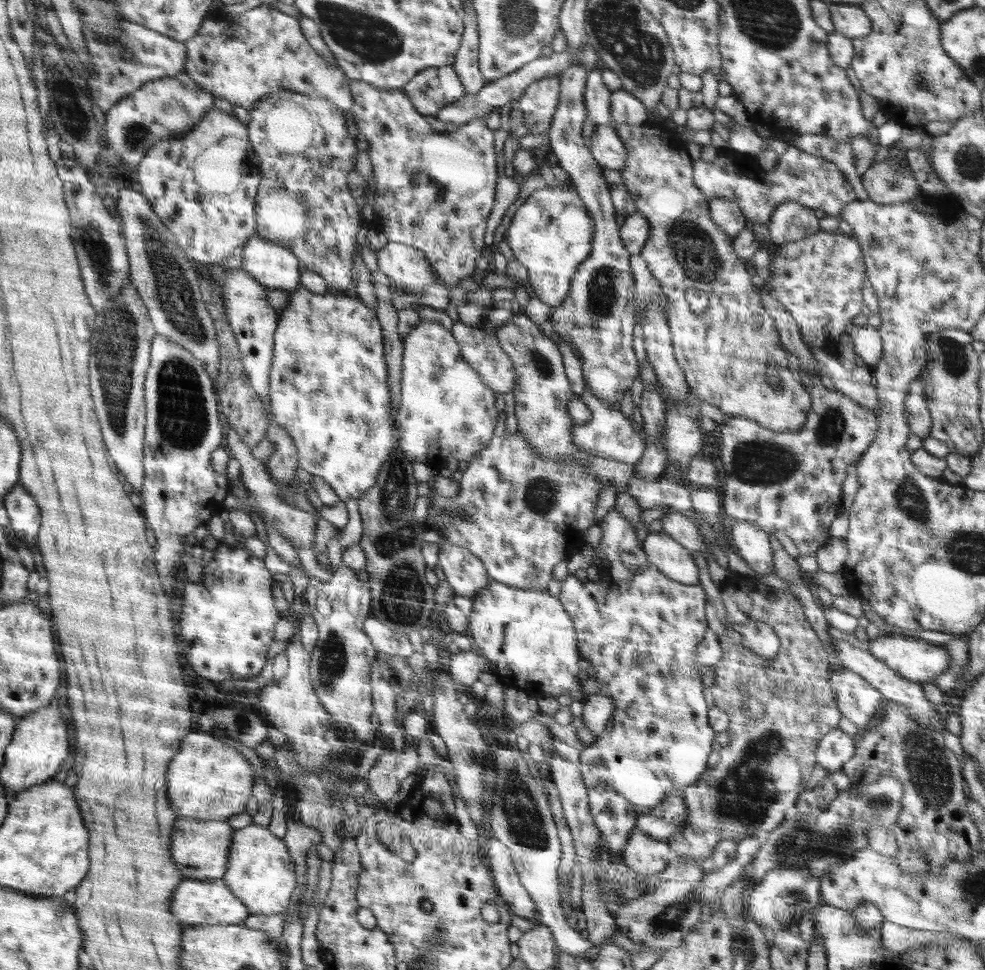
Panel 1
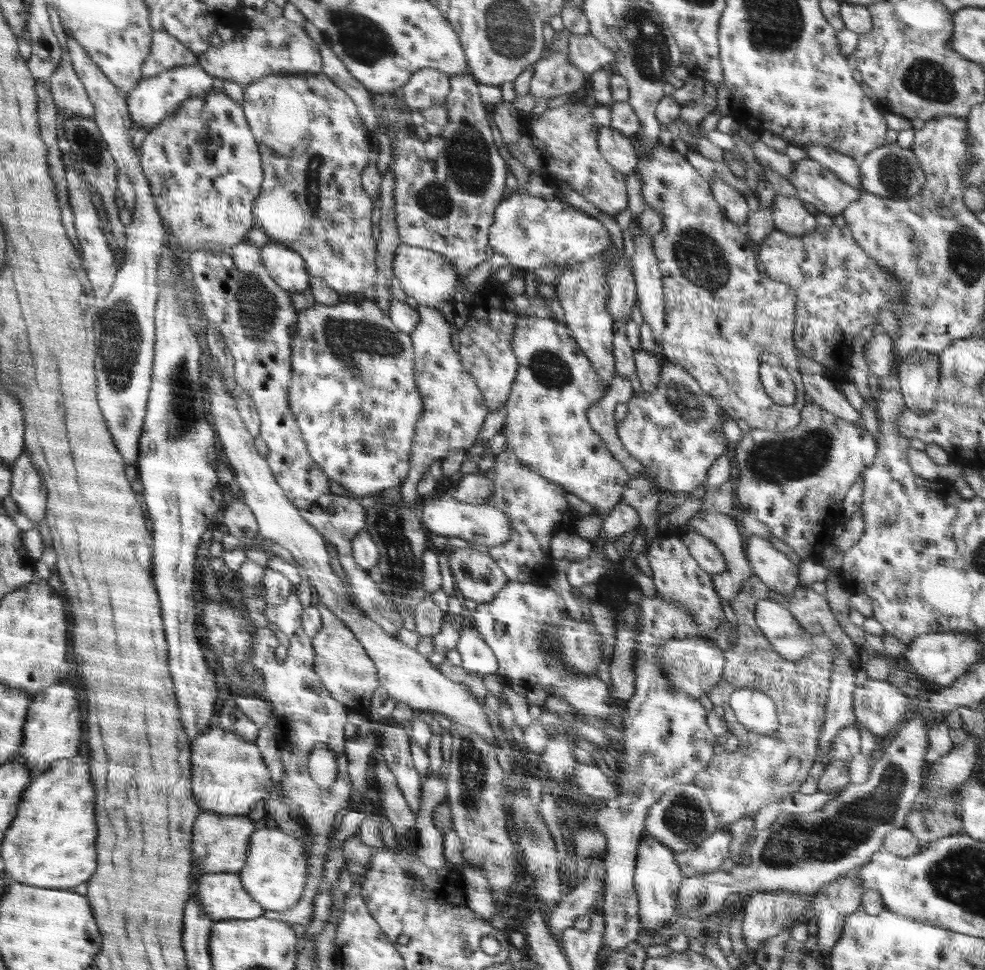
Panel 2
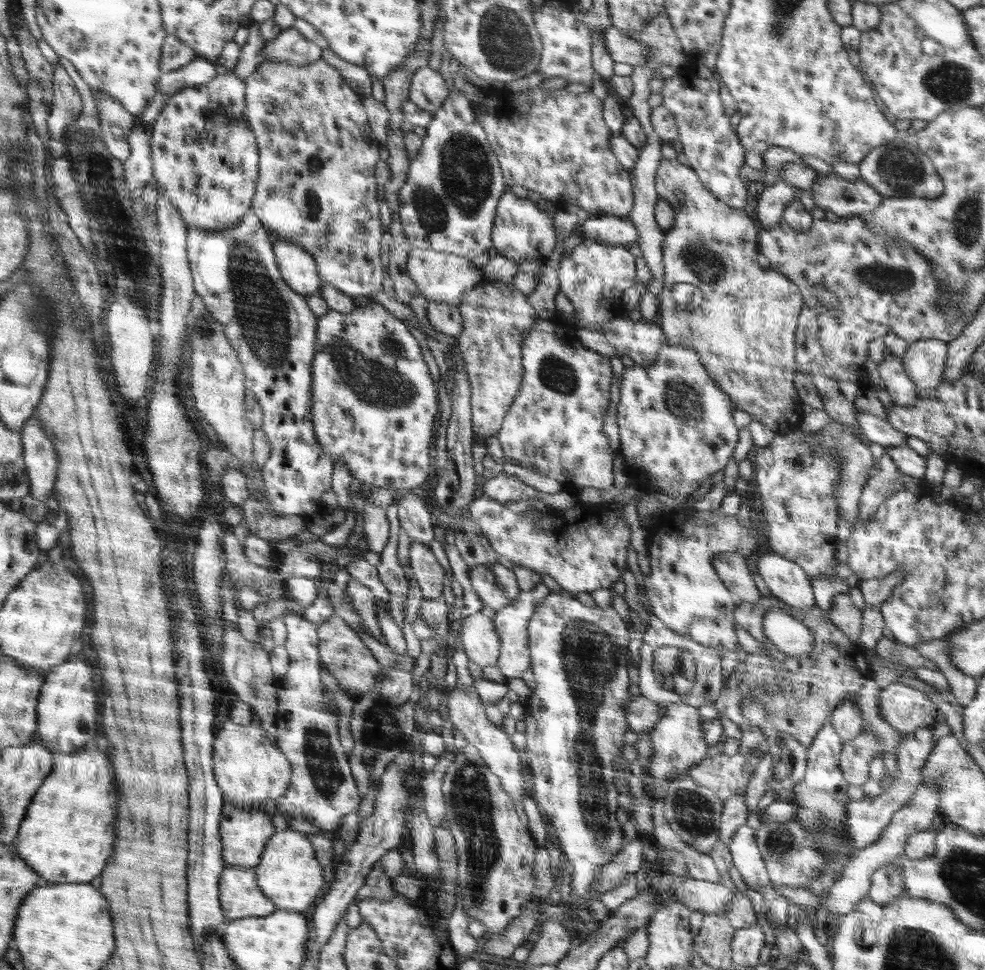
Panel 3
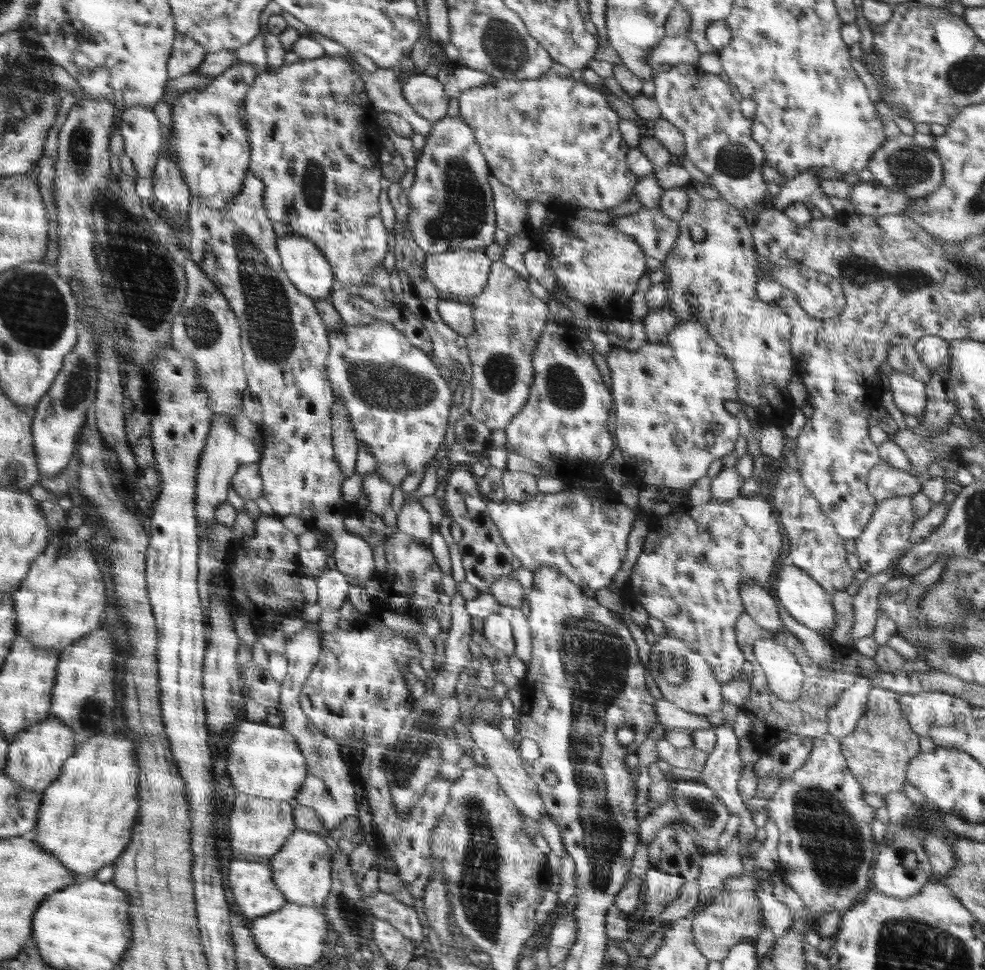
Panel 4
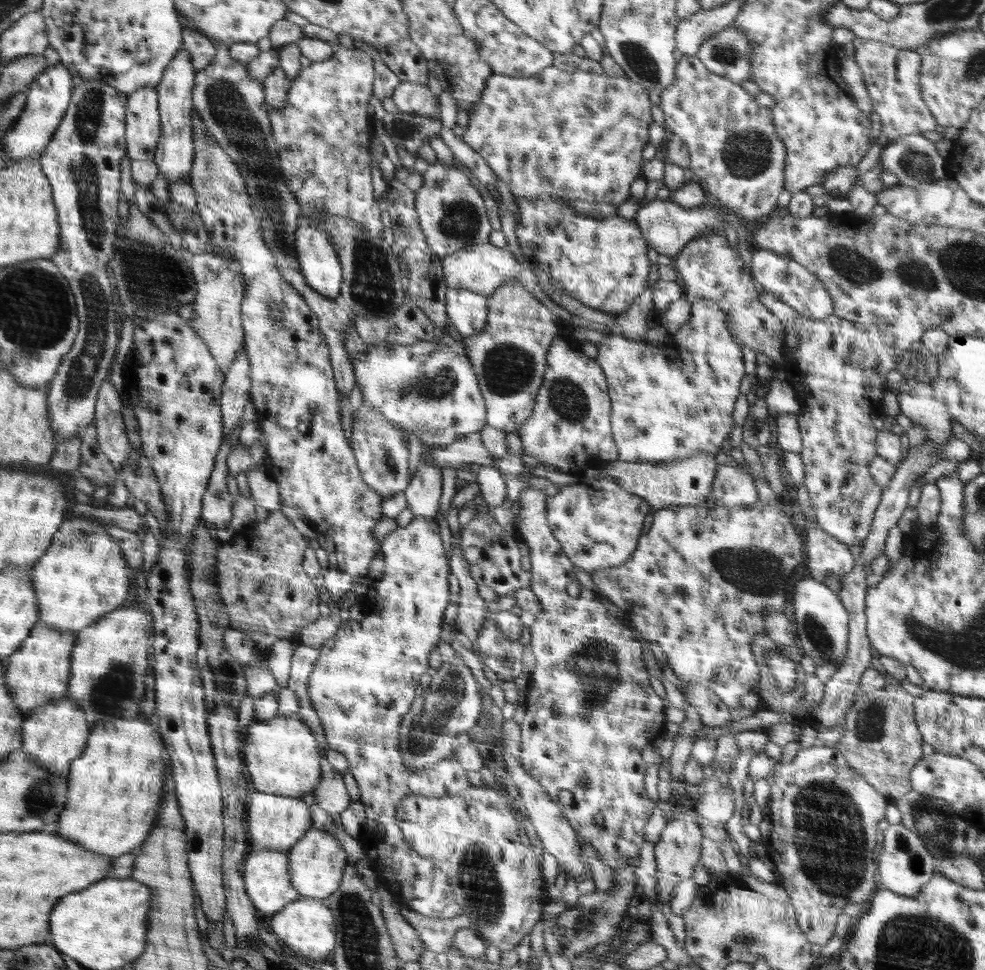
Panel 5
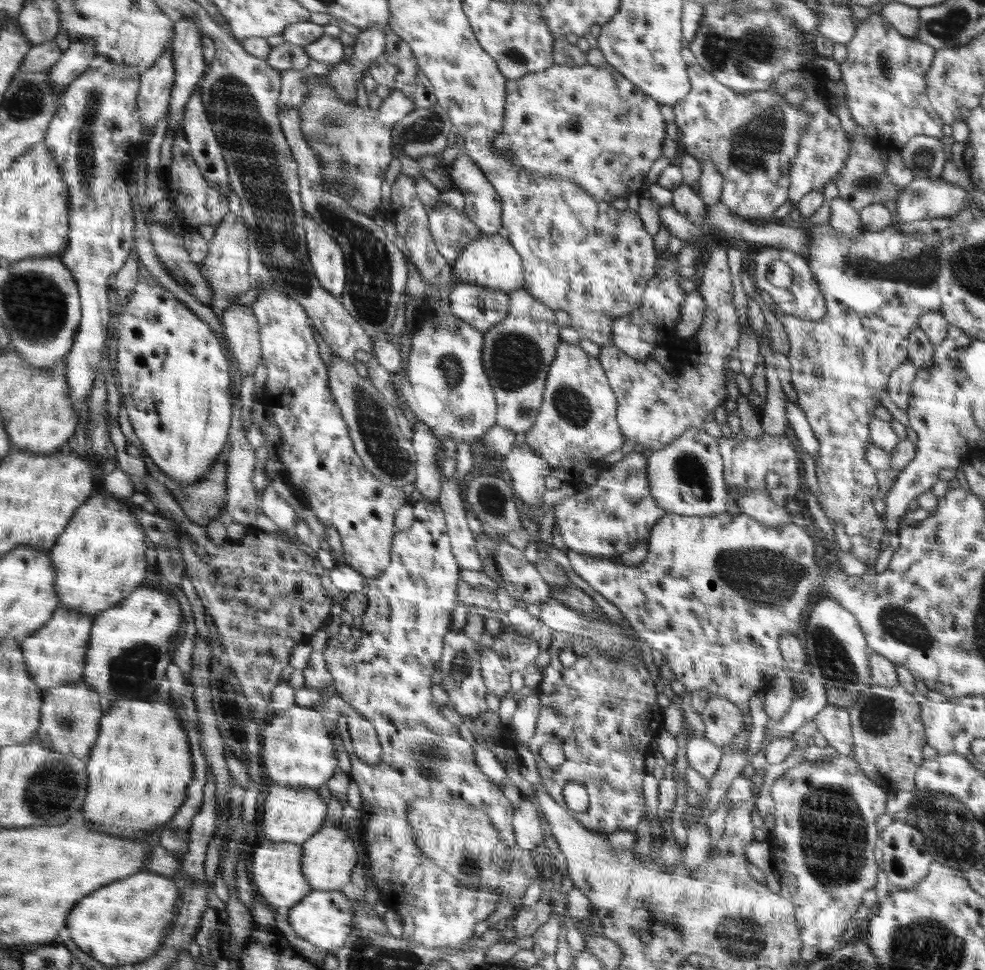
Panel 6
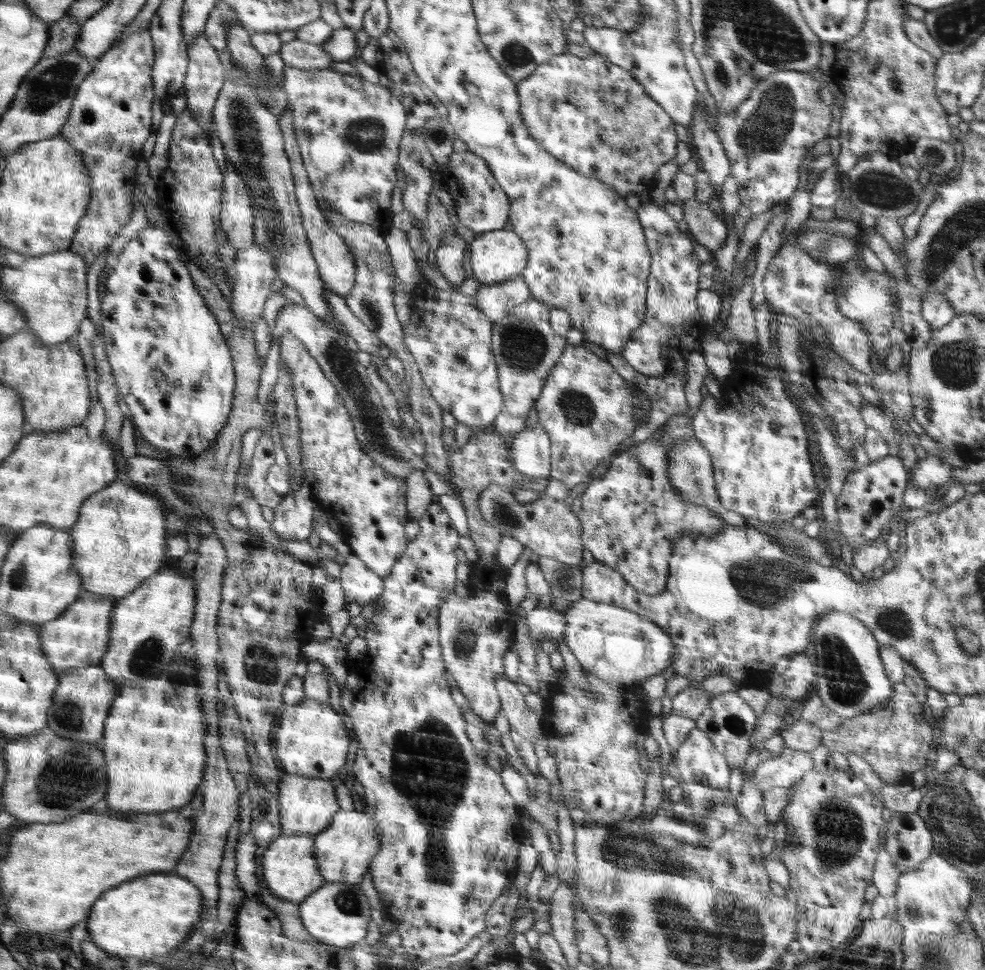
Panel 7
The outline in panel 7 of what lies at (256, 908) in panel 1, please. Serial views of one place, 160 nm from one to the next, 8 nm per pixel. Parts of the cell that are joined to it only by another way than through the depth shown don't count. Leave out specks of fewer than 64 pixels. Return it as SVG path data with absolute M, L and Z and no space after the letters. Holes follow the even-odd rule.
M365 809L360 812L356 810L342 810L332 820L329 828L314 836L318 838L318 863L320 863L321 874L325 882L348 882L350 884L360 883L360 878L370 870L372 860L381 850L381 831L377 828L377 821L370 814L365 814Z

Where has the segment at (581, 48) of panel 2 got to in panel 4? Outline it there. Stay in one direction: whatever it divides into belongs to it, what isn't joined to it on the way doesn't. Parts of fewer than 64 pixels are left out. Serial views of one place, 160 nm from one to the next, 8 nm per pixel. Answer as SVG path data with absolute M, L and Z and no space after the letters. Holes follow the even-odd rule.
M687 33L665 36L647 54L647 64L656 69L660 69L662 64L670 64L673 67L680 63L696 63L698 59L695 42L687 37Z

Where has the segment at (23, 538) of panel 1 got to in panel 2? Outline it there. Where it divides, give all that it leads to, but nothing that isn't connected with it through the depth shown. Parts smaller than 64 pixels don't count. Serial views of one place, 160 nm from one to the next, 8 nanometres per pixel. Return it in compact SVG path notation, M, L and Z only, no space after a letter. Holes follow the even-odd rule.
M23 452L12 466L12 490L9 494L26 518L38 524L48 510L48 489L30 454Z

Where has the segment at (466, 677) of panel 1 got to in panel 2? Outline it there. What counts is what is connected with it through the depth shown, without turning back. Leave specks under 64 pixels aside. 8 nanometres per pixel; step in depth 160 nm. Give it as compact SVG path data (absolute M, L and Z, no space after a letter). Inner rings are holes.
M472 617L461 620L460 638L456 644L456 650L462 657L462 666L470 674L494 673L498 669L497 659L484 638L474 629Z

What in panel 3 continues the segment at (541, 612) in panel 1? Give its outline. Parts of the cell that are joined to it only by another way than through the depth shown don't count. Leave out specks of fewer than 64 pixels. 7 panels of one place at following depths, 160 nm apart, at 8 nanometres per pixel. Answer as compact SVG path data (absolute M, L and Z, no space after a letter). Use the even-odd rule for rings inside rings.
M541 581L541 583L538 583L538 586L534 585L528 592L520 591L510 604L496 611L496 616L493 618L494 627L496 627L496 633L498 633L500 641L502 641L497 666L500 672L504 674L504 677L506 677L506 681L510 679L522 679L522 674L526 670L531 669L530 652L528 650L528 622L532 619L537 604L549 596L550 593L550 589ZM639 696L632 698L630 706L625 708L626 724L632 732L641 735L652 729L662 715L663 708L660 704Z

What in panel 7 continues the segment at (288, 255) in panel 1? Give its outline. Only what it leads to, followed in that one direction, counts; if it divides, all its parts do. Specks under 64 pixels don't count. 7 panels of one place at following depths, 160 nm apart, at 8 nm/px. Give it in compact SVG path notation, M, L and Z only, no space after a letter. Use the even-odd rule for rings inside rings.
M290 106L281 114L279 122L281 130L284 132L285 154L289 156L289 162L292 164L297 203L300 204L301 210L301 223L304 224L308 241L312 246L313 258L317 261L317 271L320 272L321 281L324 281L324 287L328 287L328 290L335 292L338 296L346 296L354 288L354 274L356 274L355 256L352 256L350 248L348 248L342 236L331 229L325 220L325 216L321 213L317 199L314 198L314 191L304 169L296 136L294 136L292 109Z

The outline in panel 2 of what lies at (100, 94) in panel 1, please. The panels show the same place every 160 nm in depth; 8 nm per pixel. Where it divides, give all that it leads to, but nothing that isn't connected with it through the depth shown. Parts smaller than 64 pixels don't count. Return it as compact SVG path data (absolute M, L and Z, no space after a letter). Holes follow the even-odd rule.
M165 31L154 32L151 52L144 62L142 73L146 78L156 77L157 74L182 66L197 64L198 58L193 51L181 43L174 35Z

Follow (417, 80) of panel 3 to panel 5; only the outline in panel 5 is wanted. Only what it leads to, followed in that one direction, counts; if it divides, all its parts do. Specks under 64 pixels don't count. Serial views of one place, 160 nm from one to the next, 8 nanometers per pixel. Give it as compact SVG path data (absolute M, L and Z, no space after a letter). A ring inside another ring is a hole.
M400 83L391 97L398 110L403 113L416 113L440 119L439 100L426 83Z

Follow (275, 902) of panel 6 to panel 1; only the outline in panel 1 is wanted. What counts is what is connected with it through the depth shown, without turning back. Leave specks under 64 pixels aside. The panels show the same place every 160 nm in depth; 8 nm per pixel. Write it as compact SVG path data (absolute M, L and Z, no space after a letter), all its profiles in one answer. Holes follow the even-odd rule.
M185 879L182 880L178 890L174 892L174 915L180 922L186 922L191 926L201 925L233 925L242 923L249 914L249 909L241 902L233 893L230 887L220 879L198 880Z

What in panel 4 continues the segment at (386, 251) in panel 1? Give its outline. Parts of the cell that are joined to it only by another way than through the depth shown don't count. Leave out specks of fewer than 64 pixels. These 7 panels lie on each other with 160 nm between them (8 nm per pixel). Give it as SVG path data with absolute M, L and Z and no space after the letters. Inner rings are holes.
M454 249L442 254L426 253L424 271L430 283L438 289L440 296L452 300L452 296L470 298L480 294L488 284L492 264L484 250Z

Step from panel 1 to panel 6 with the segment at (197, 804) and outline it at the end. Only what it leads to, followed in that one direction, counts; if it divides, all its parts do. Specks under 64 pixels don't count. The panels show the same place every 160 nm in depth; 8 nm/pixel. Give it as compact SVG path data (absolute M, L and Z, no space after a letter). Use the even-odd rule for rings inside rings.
M294 704L288 710L277 713L261 728L261 734L261 762L267 783L294 789L318 789L332 778L338 768L332 734L326 730L324 718L314 708Z

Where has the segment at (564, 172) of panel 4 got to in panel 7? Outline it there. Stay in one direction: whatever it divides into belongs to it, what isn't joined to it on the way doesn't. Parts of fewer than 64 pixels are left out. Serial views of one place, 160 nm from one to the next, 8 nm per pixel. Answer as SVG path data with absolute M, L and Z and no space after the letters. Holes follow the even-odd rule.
M564 52L540 64L528 78L516 83L519 113L532 138L538 140L538 145L576 170L578 175L598 179L612 187L622 199L653 190L654 175L677 154L679 140L670 115L646 94L629 70L612 64L597 52L588 58Z

